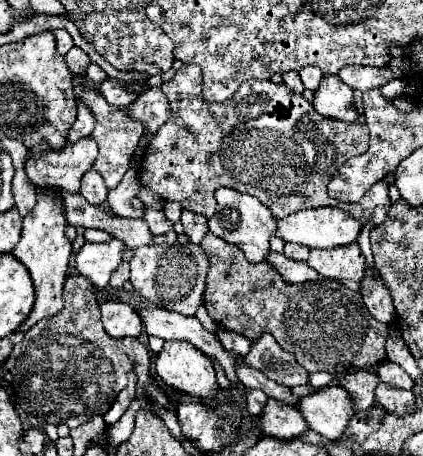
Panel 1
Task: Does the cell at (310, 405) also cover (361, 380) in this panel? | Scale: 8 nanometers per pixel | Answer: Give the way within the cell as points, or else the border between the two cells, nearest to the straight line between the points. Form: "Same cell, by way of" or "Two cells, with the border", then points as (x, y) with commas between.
Two cells, with the border (340, 384), (351, 395), (351, 400), (354, 404), (354, 409), (357, 412)

